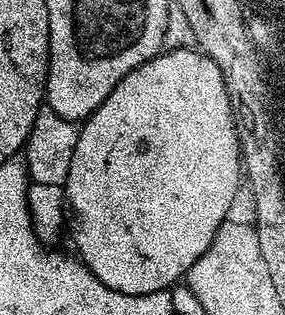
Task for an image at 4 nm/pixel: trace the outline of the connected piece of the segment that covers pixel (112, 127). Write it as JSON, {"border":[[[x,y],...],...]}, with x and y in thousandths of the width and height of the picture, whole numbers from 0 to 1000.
{"border":[[[684,152],[565,162],[498,200],[498,213],[456,225],[456,238],[425,251],[414,276],[400,276],[400,289],[372,302],[354,333],[277,400],[277,413],[260,505],[246,505],[246,556],[221,584],[232,663],[246,679],[232,714],[246,740],[253,727],[253,765],[267,775],[263,800],[277,825],[291,829],[361,905],[400,924],[428,924],[428,937],[526,937],[540,924],[600,921],[656,870],[660,851],[730,794],[772,711],[804,698],[811,676],[800,673],[828,638],[828,610],[842,587],[849,600],[839,435],[828,425],[793,263],[765,200]]]}

